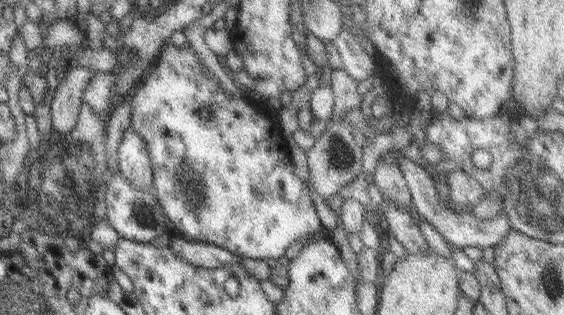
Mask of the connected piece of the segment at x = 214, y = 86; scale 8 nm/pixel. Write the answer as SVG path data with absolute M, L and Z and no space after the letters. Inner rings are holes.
M169 43L163 46L159 52L159 58L157 58L157 64L151 68L151 72L143 78L139 86L135 87L130 93L130 113L128 117L129 127L139 135L139 139L143 141L143 145L147 149L152 170L153 195L156 198L157 204L162 210L163 216L183 236L195 238L195 240L201 241L202 243L213 243L213 246L218 246L223 250L227 250L227 252L231 252L231 254L243 258L263 261L267 260L267 258L273 258L273 260L281 258L285 254L285 248L289 244L295 242L295 240L302 236L306 237L307 234L314 234L322 229L311 199L309 199L309 191L307 190L306 183L296 177L295 173L293 173L293 167L289 166L290 157L288 146L278 126L277 115L266 115L258 108L253 108L251 105L243 103L243 101L233 99L233 97L227 95L215 76L203 66L197 59L195 52L189 46L174 47ZM201 109L209 109L210 119L205 124L201 122L201 116L199 116ZM193 116L195 116L195 120L199 120L199 140L207 140L207 144L191 142L191 134L189 136L185 134L185 132L189 132L189 128L197 128L193 122L189 126L189 120Z

